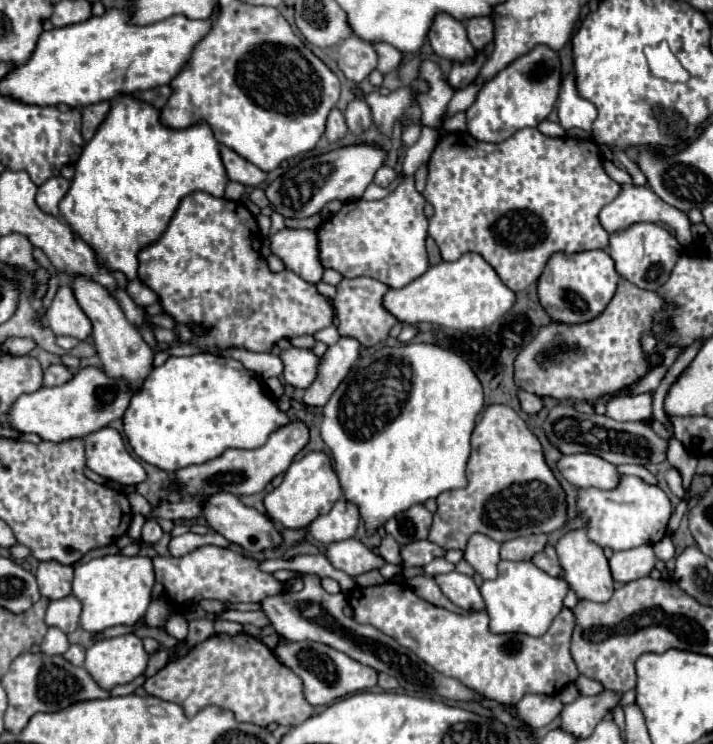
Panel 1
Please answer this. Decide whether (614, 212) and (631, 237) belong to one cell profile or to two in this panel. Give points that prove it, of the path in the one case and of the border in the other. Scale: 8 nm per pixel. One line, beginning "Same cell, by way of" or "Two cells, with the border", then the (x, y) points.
Two cells, with the border (610, 234), (627, 229), (633, 223), (656, 223), (668, 227), (683, 249)

